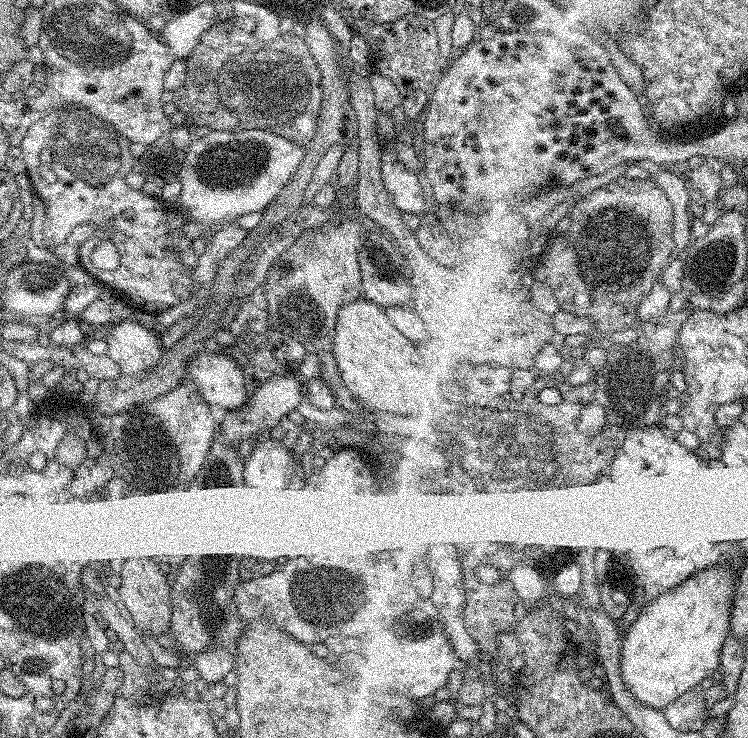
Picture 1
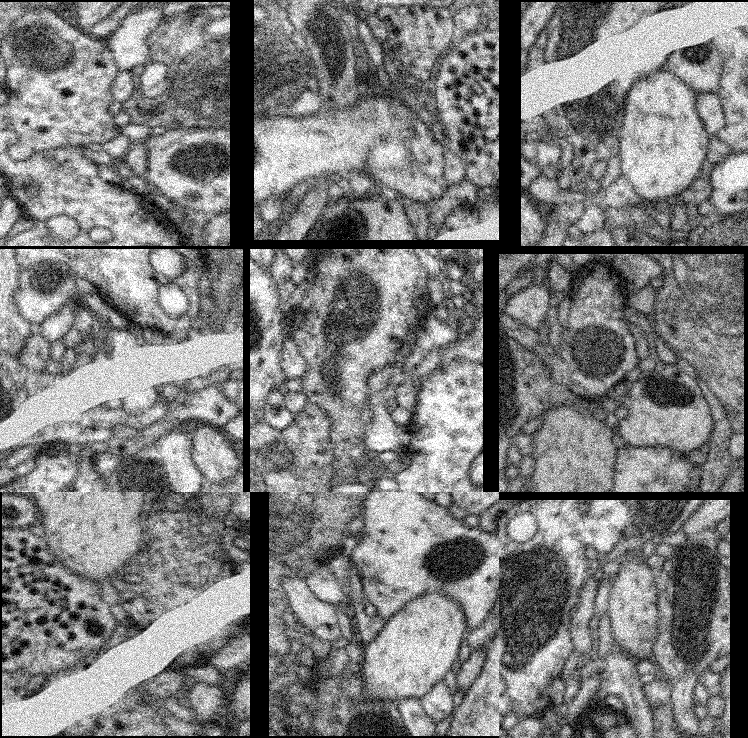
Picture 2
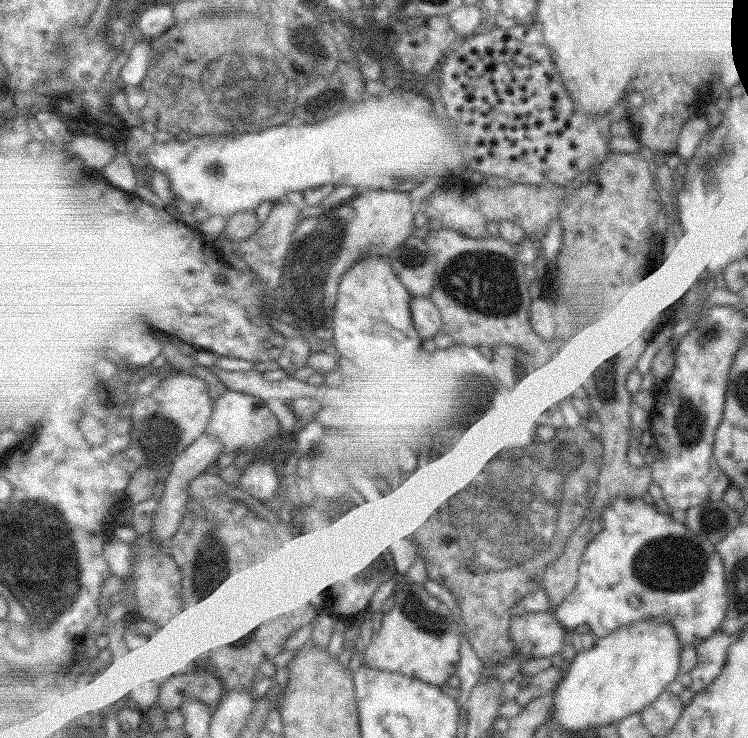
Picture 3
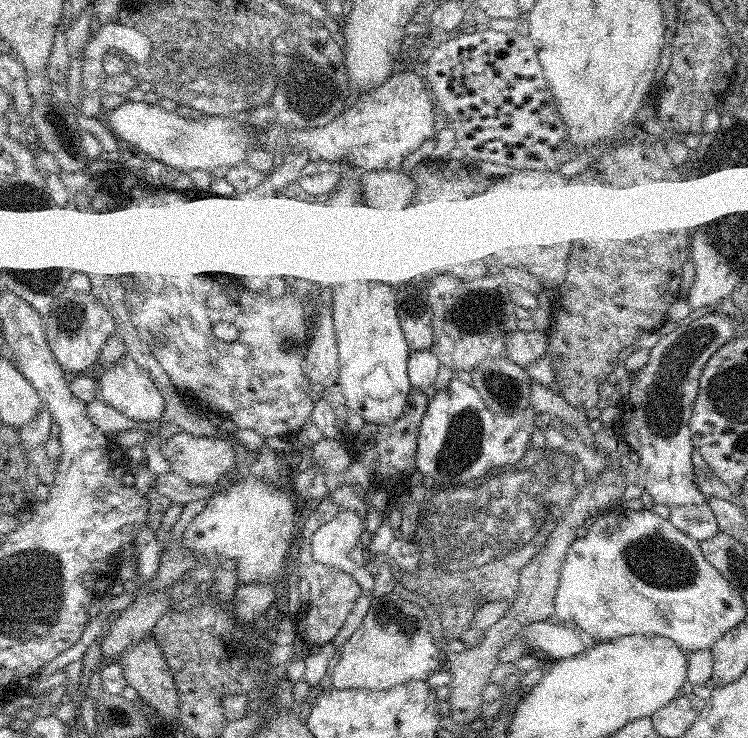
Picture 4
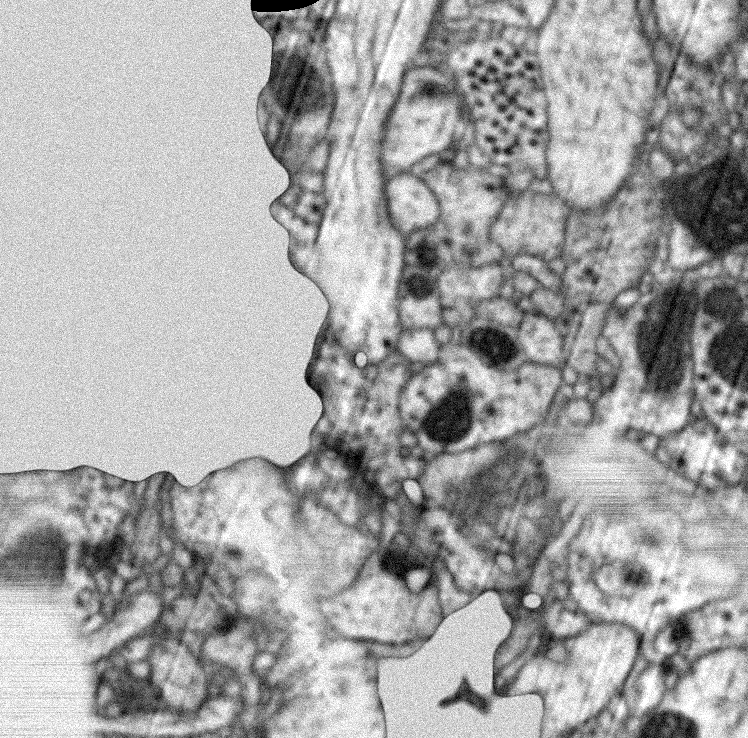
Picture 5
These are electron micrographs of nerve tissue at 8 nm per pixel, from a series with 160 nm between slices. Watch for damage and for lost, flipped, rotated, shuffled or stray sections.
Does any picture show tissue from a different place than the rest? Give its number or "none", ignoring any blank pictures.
none

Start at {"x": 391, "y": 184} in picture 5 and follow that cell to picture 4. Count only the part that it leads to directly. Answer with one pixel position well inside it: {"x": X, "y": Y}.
{"x": 387, "y": 193}

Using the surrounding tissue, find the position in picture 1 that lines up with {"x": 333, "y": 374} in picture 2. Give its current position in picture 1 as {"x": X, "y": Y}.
{"x": 596, "y": 325}

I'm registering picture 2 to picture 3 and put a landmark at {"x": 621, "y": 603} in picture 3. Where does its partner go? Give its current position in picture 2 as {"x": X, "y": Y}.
{"x": 398, "y": 598}

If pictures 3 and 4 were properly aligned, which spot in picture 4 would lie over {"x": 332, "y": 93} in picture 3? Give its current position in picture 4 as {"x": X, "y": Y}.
{"x": 330, "y": 90}

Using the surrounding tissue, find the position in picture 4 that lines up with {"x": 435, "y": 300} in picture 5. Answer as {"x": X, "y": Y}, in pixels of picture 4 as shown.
{"x": 431, "y": 327}

